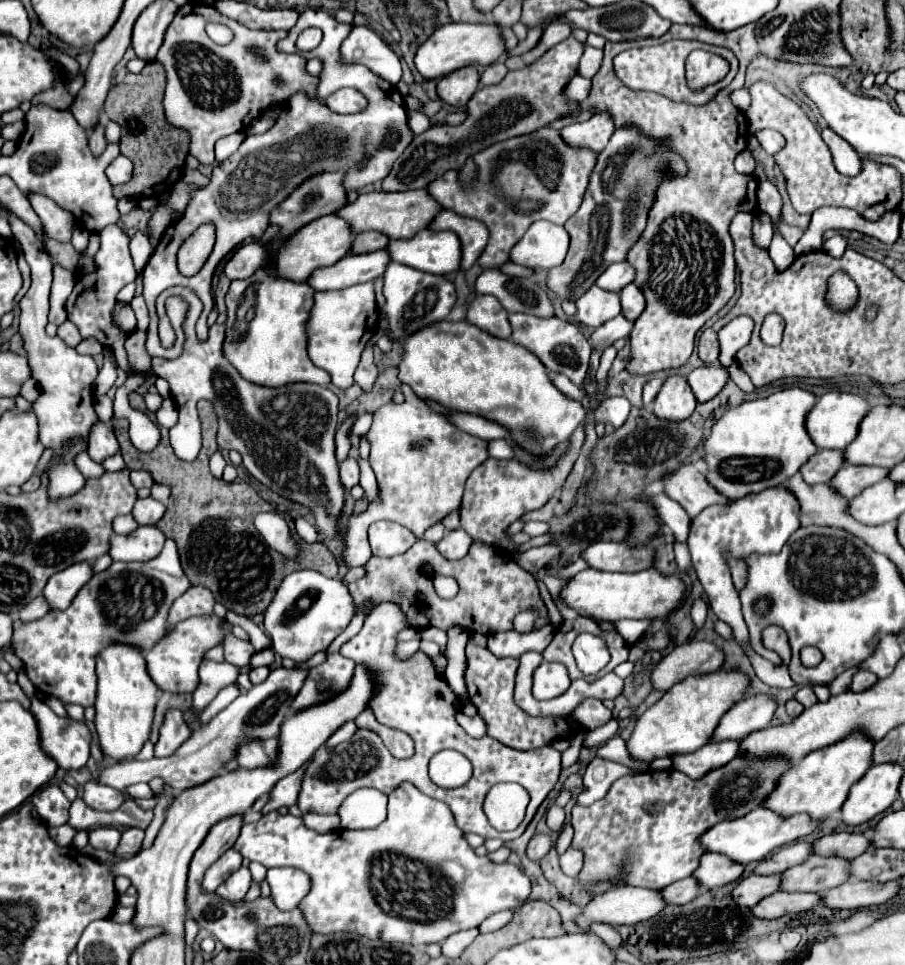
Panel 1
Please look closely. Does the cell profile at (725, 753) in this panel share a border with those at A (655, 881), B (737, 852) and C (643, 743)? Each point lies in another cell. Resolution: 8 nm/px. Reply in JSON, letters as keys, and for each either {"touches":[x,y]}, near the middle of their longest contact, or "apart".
{"A":{"touches":[703,774]},"B":"apart","C":{"touches":[693,750]}}

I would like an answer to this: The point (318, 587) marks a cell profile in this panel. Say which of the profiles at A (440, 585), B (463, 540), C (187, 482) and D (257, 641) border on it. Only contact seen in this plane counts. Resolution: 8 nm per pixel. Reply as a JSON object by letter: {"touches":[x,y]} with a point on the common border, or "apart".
{"A":"apart","B":"apart","C":{"touches":[289,574]},"D":{"touches":[268,636]}}

